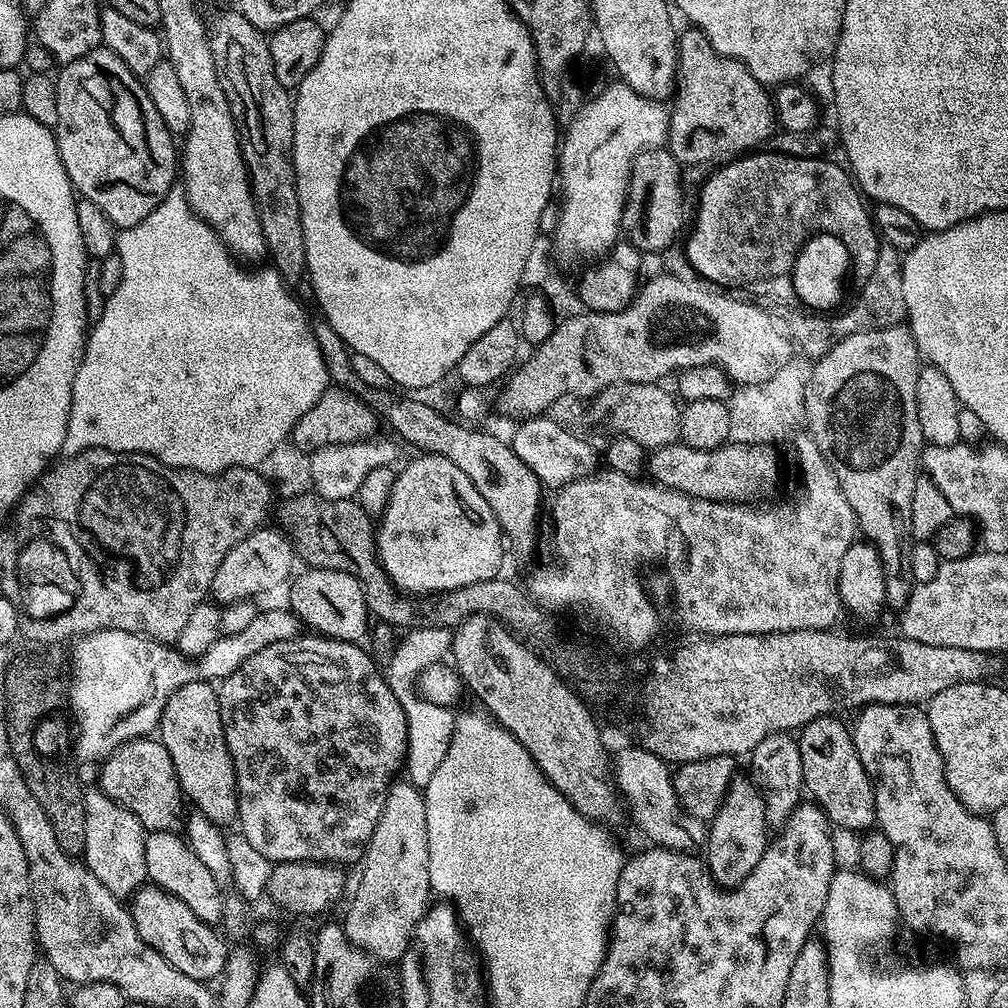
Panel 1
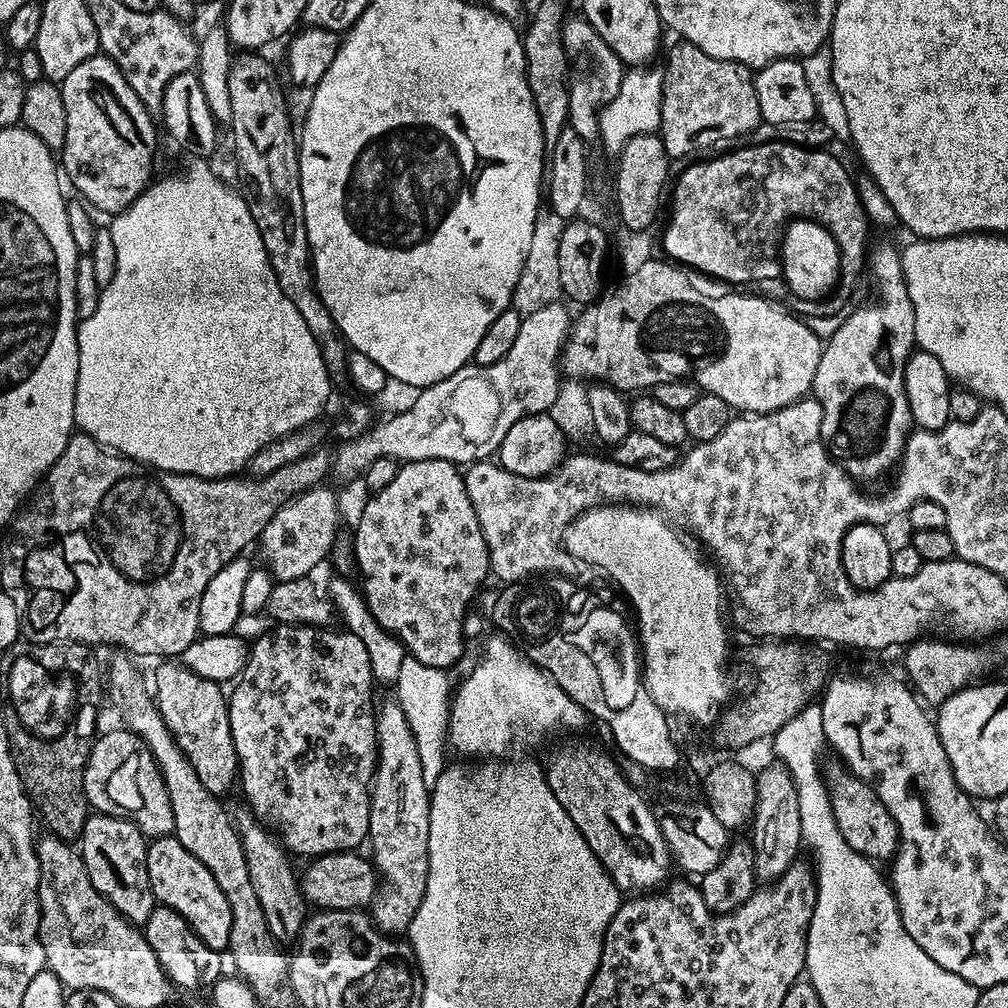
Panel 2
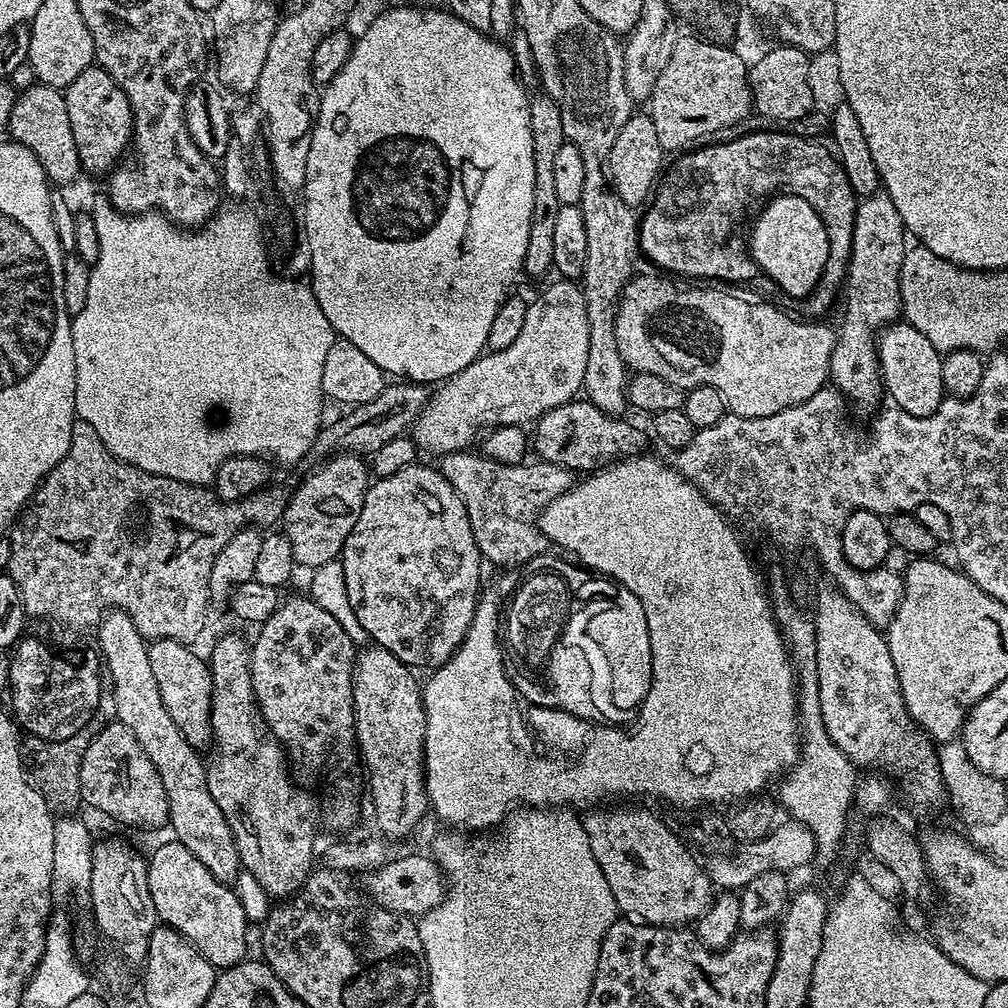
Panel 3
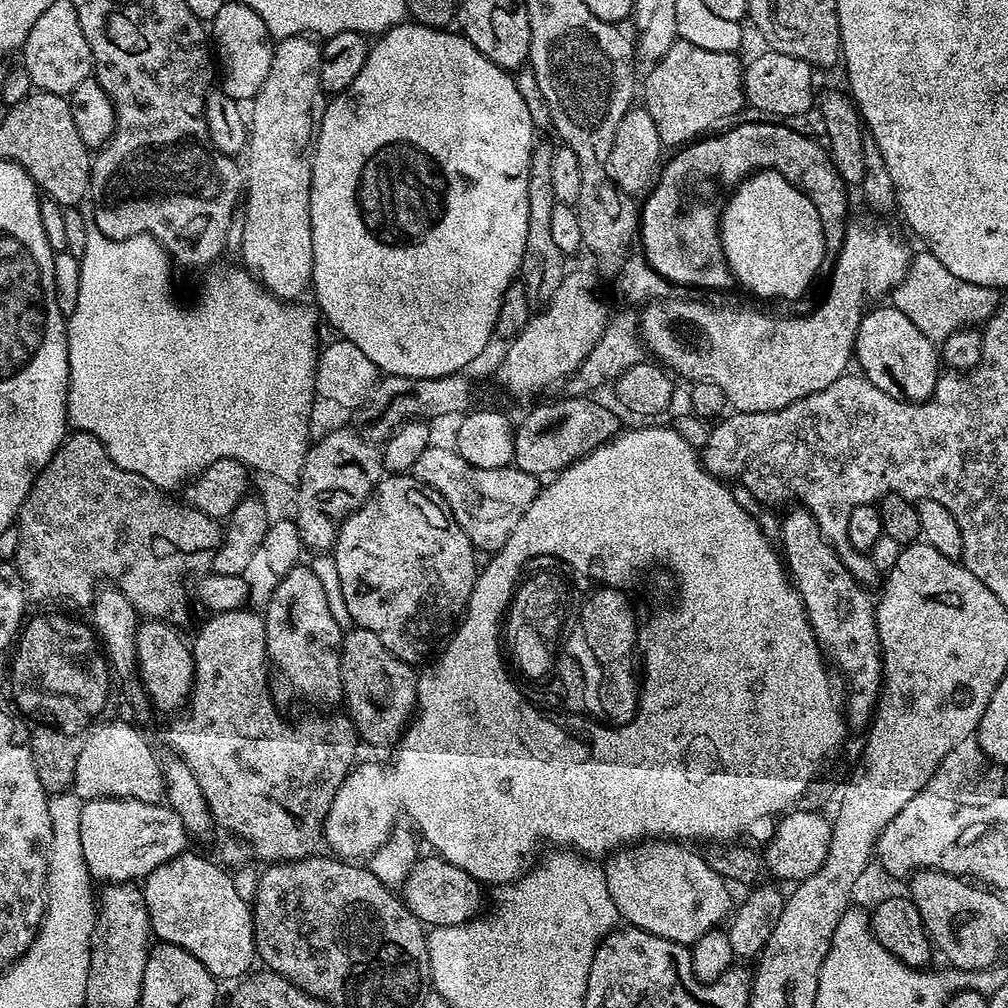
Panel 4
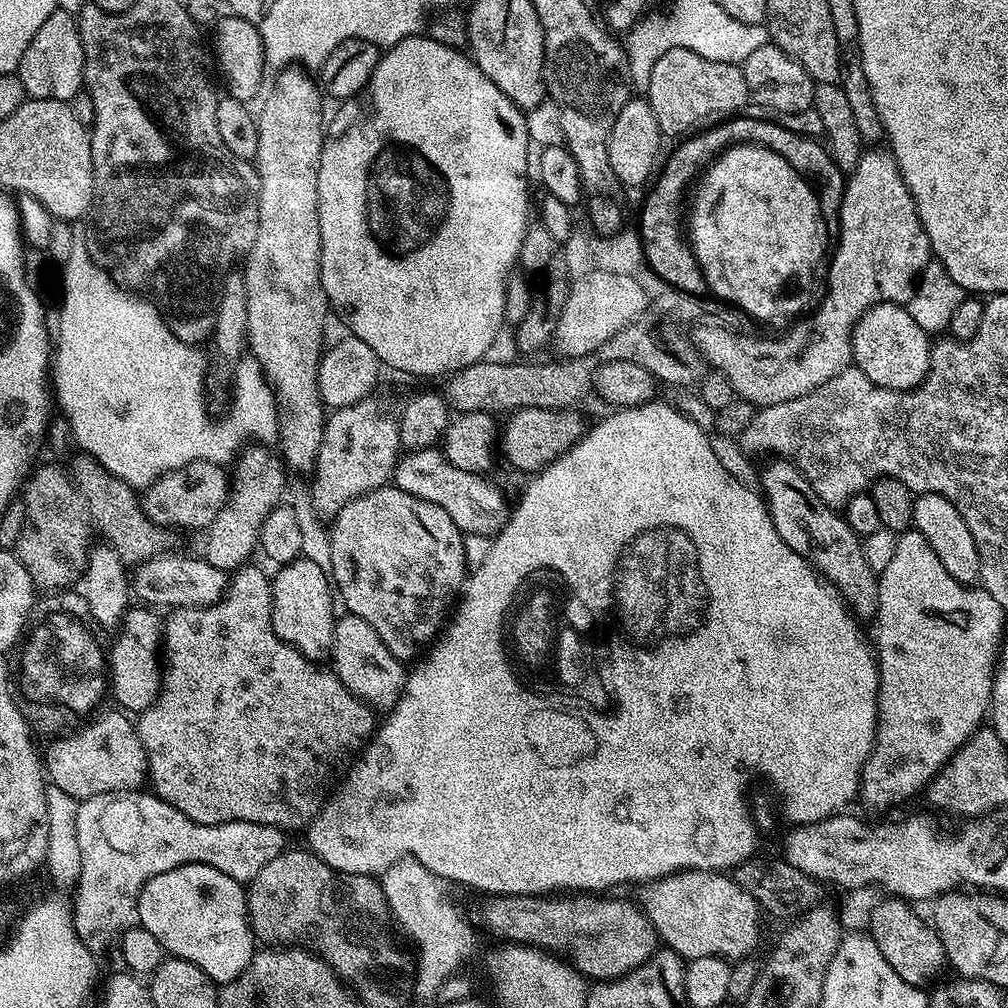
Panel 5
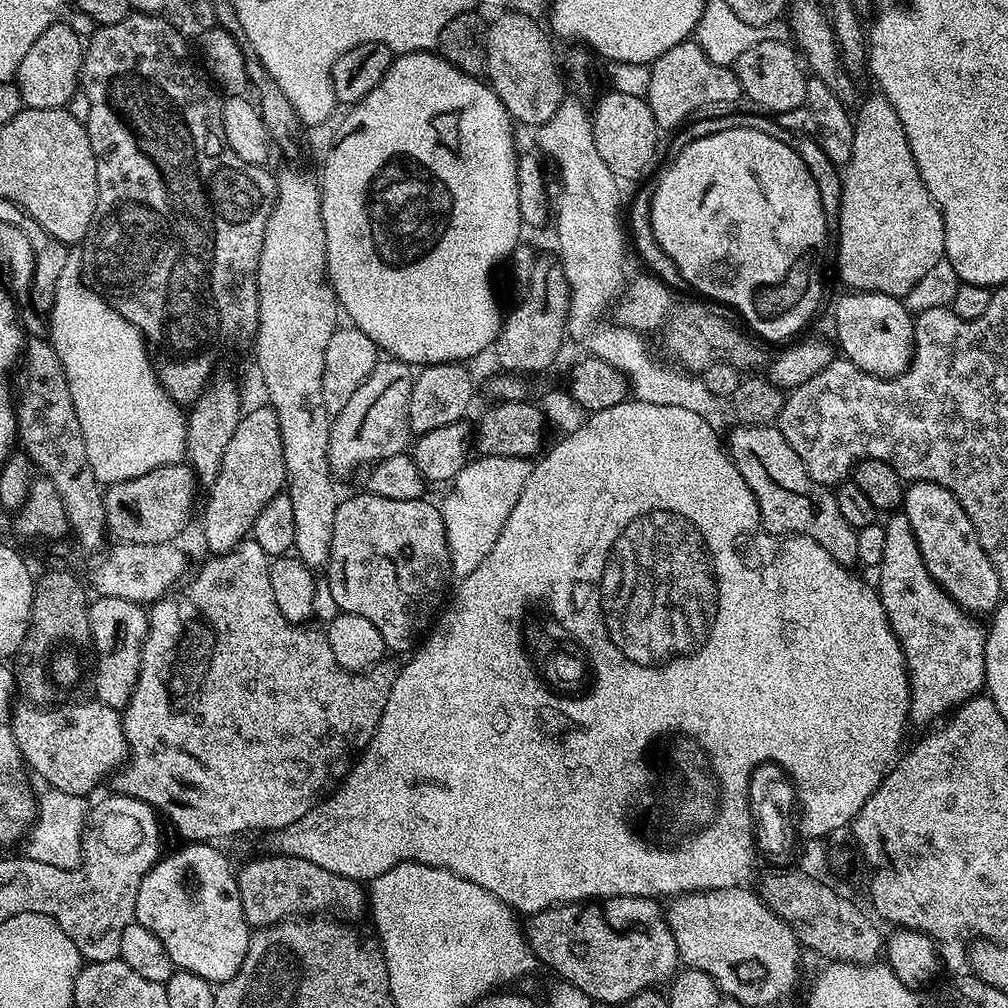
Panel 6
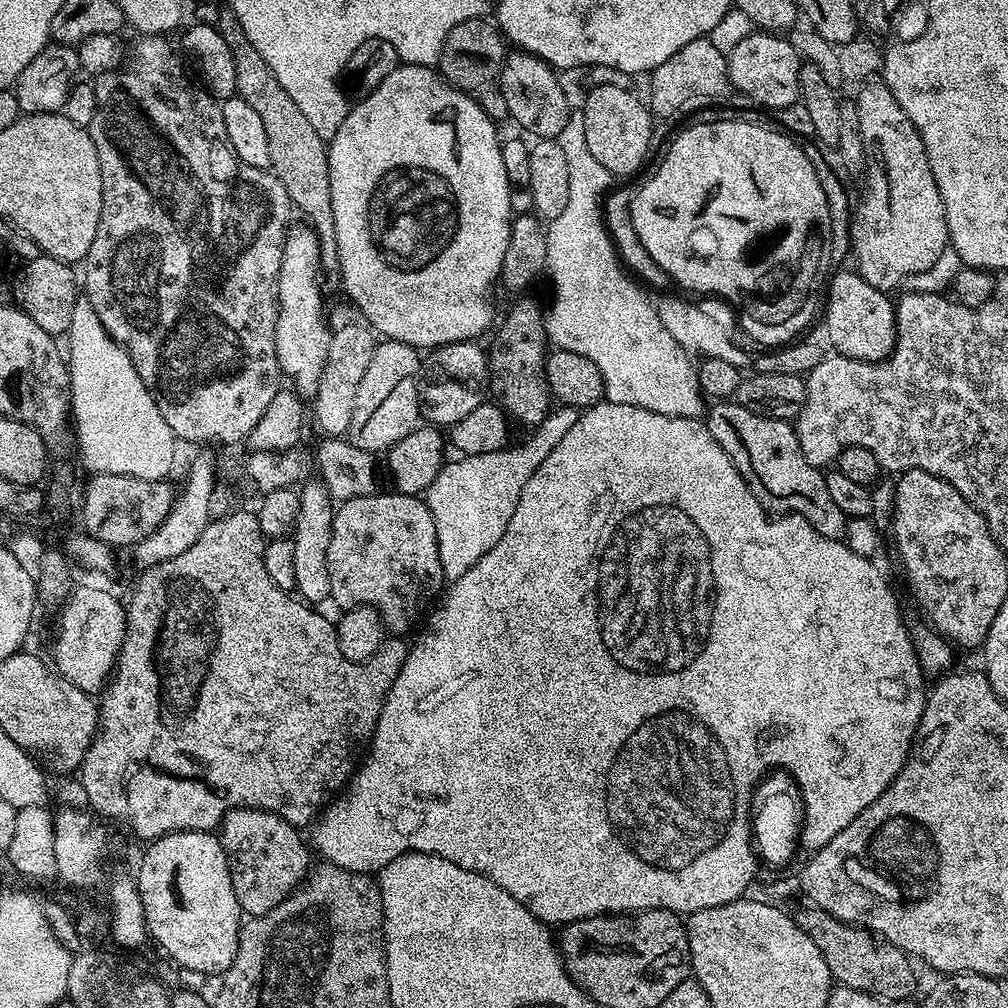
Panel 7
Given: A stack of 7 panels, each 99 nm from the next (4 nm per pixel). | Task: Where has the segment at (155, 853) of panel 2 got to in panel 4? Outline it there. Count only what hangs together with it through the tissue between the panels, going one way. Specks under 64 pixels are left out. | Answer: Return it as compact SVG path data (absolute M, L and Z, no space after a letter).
M186 850L143 877L142 887L151 935L157 941L194 954L194 958L221 981L235 981L243 977L253 967L252 960L254 964L257 959L256 930L252 926L249 901L240 897L235 882L227 874L219 863L211 864L206 857Z

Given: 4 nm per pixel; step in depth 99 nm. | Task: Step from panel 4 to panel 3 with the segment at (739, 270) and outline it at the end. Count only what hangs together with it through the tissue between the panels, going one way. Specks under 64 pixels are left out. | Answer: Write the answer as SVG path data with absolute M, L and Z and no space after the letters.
M780 194L769 199L751 221L750 251L761 273L765 272L782 291L804 298L824 273L828 239L820 215L813 210L810 202L800 196Z

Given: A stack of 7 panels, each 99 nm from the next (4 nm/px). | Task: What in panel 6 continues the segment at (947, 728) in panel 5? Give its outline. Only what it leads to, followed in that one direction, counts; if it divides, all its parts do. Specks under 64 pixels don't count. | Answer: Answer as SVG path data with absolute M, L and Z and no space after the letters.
M903 510L891 513L883 521L883 526L886 542L878 569L880 601L902 648L904 665L908 668L912 695L908 704L911 723L932 726L985 691L986 628L976 621L979 619L973 613L957 606L940 589L930 570L926 570L914 530L910 530L910 518L906 518Z

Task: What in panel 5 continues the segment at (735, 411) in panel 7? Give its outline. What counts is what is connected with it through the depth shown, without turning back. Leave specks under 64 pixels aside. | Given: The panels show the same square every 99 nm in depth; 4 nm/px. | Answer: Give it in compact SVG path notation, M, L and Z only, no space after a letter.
M772 458L769 461L765 468L759 469L758 488L768 505L768 516L774 522L778 538L834 585L857 617L875 617L878 574L870 570L862 554L861 537L850 530L837 509L826 506L826 502L814 494L814 486L810 486L808 479L789 460Z

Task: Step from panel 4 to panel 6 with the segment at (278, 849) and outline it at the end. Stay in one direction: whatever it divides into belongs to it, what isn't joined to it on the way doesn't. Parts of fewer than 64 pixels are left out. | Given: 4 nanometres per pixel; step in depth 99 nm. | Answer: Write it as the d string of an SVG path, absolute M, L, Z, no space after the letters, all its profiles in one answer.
M246 538L234 550L207 558L209 560L196 573L192 572L183 583L148 608L148 633L140 651L138 678L128 705L122 710L128 759L110 777L113 793L146 802L167 823L169 820L188 842L220 842L216 840L223 836L236 836L239 832L264 834L298 822L302 814L319 804L347 776L370 738L374 738L374 730L382 718L382 710L386 710L386 698L390 698L390 686L394 686L398 671L397 665L392 665L388 658L373 664L365 672L346 670L338 666L334 650L330 650L328 637L321 629L319 632L316 628L308 628L312 626L290 623L282 610L278 610L278 602L274 602L274 589L270 587L270 557L258 542Z

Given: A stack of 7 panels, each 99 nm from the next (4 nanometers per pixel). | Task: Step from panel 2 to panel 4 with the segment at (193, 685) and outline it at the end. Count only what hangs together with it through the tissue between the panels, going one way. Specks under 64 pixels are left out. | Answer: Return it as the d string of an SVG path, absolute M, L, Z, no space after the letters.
M148 618L136 630L136 662L138 676L144 679L142 685L149 701L153 700L164 712L175 713L187 705L192 695L192 679L196 677L192 649L168 625L158 618Z

